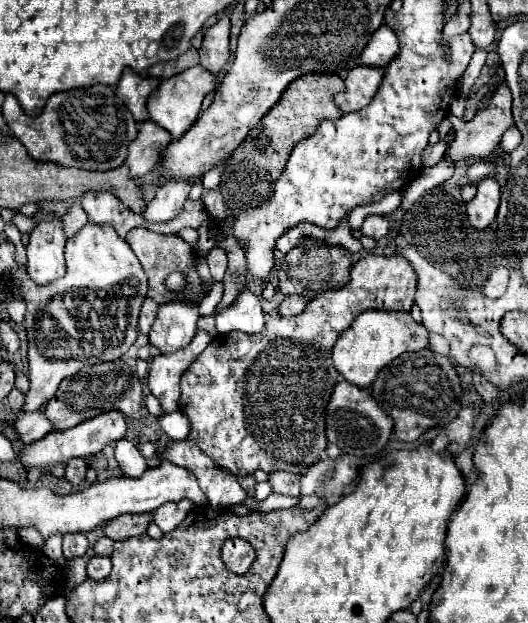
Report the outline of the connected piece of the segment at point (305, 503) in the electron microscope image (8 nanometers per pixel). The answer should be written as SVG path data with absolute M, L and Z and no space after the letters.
M317 494L303 496L301 502L299 502L299 506L301 506L301 508L319 508L319 510L325 510L325 508L327 508L327 504L323 502L323 498L317 496Z

